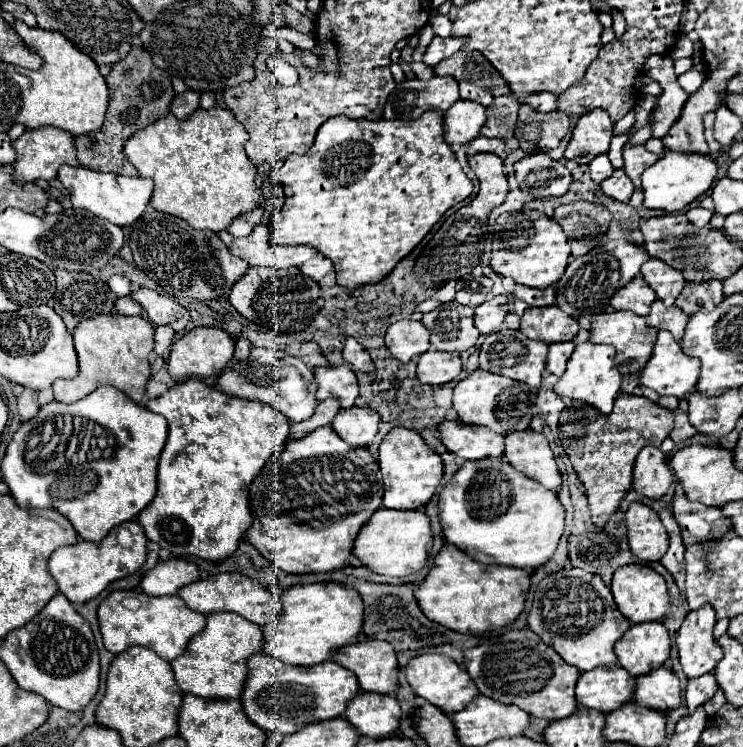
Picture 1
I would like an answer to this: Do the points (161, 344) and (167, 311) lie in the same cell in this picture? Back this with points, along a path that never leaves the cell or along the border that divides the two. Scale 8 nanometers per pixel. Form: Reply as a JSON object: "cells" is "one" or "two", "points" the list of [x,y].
{"cells":"two","points":[[155,327],[161,325],[171,326],[175,330],[175,333],[177,335]]}

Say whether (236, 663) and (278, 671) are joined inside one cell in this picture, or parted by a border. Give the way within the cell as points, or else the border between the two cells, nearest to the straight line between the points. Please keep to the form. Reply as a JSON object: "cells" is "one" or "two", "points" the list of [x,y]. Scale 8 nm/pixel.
{"cells":"two","points":[[240,699],[246,678],[248,677],[247,661],[254,654],[262,651]]}

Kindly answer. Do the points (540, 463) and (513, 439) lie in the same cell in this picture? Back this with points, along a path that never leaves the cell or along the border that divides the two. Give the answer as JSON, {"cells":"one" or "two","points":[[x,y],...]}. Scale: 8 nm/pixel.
{"cells":"one","points":[[529,452]]}

